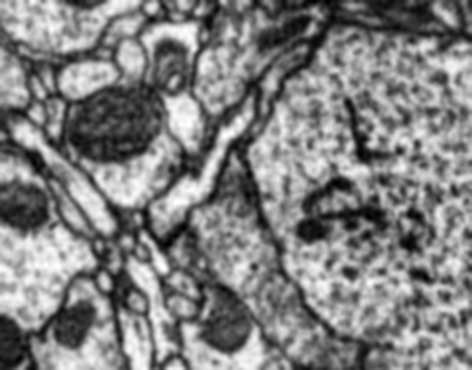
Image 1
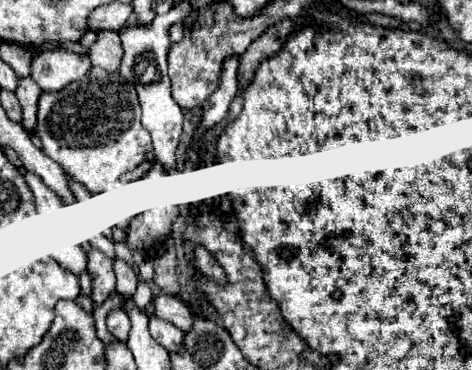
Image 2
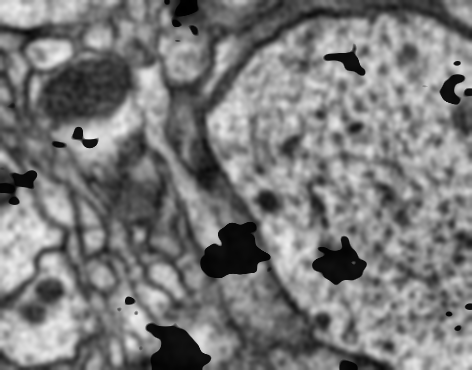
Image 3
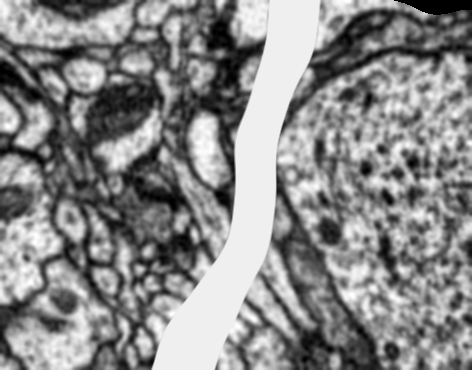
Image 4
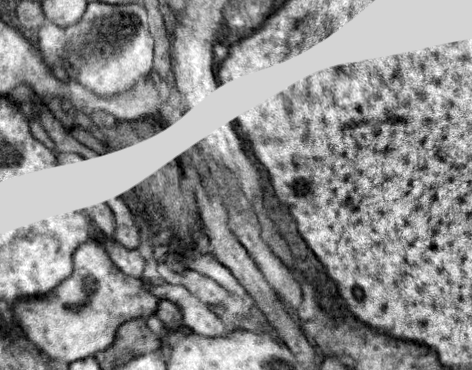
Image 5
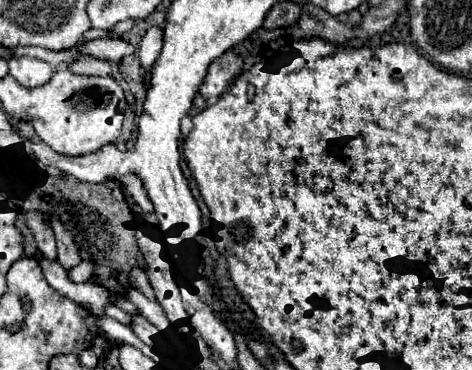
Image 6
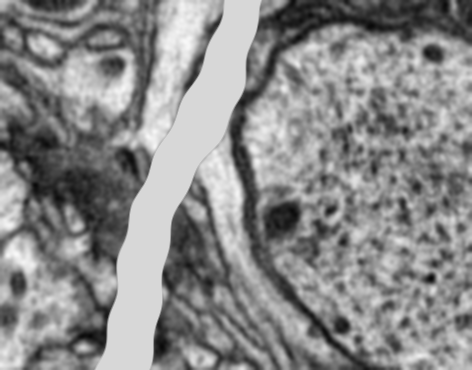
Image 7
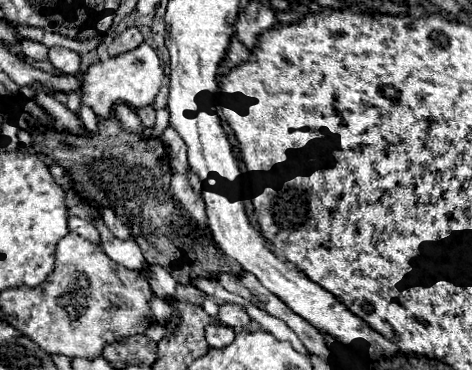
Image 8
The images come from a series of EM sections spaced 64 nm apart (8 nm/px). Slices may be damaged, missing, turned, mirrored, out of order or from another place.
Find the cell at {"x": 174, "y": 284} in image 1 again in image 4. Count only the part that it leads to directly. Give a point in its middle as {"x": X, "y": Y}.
{"x": 176, "y": 283}

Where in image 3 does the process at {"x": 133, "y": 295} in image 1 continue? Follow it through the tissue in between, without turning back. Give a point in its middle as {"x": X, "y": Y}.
{"x": 103, "y": 279}

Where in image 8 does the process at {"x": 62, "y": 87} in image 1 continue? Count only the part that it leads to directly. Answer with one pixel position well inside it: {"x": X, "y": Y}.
{"x": 67, "y": 61}

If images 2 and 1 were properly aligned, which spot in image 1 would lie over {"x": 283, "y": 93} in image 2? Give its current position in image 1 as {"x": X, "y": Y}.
{"x": 309, "y": 101}

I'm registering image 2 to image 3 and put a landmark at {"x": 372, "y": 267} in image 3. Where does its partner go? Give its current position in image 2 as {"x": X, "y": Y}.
{"x": 388, "y": 306}

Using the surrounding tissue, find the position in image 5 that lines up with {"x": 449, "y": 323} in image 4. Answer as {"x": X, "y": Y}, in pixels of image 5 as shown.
{"x": 407, "y": 261}

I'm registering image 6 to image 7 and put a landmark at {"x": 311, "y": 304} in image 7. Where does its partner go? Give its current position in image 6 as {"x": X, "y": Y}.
{"x": 269, "y": 325}

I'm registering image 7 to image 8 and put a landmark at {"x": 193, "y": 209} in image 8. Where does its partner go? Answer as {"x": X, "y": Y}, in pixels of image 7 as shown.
{"x": 198, "y": 212}

